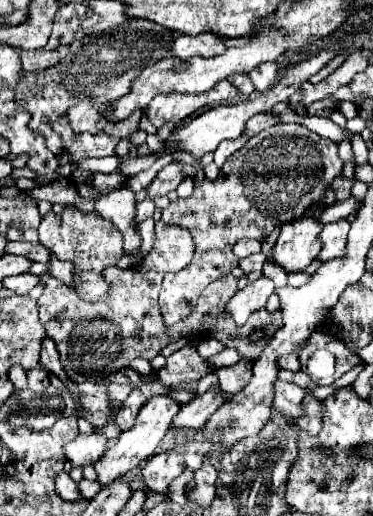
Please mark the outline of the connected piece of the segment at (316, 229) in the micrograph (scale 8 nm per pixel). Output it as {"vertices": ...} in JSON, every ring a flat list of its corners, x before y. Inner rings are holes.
{"vertices":[[313,205,301,221,285,223,281,227,277,245,273,249,273,263,283,267,285,271,303,271,323,249,323,241,319,239,321,223,319,217,323,213,323,205]]}

